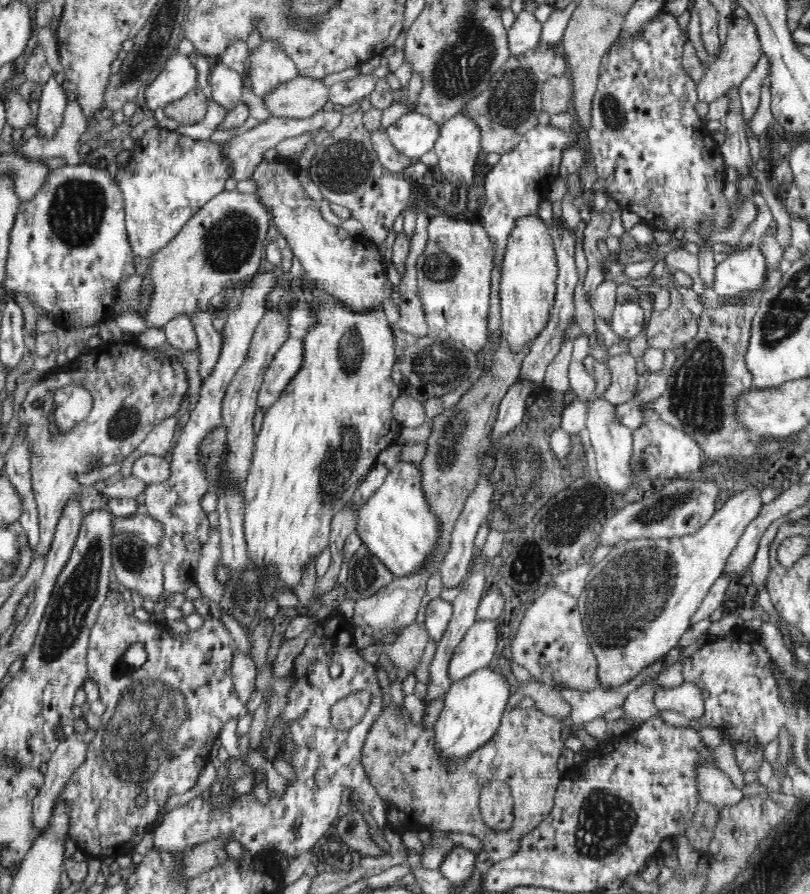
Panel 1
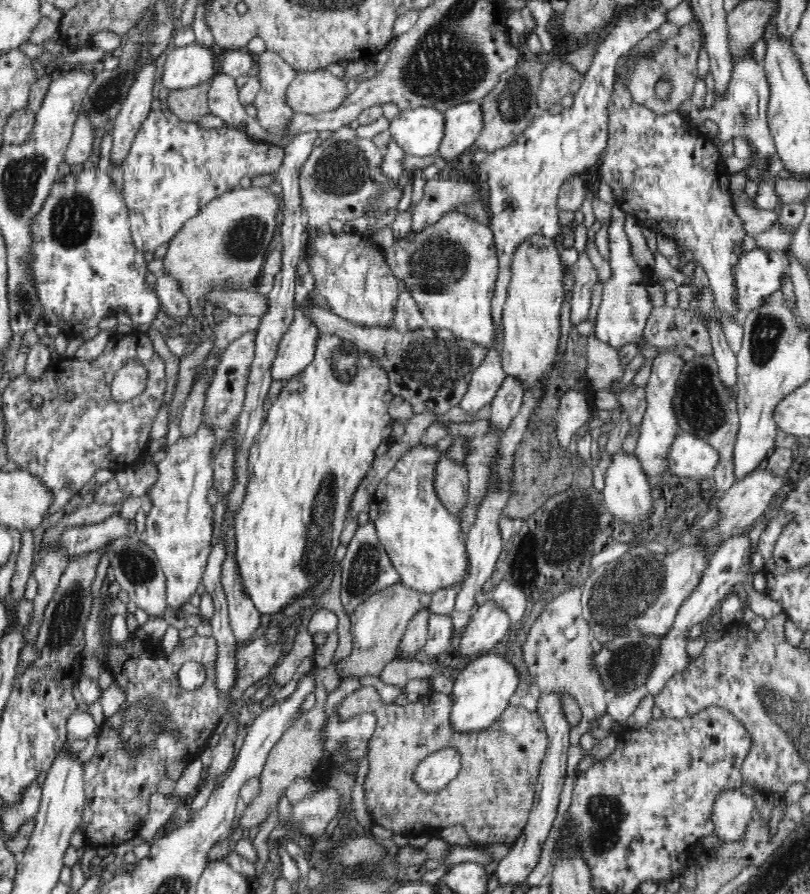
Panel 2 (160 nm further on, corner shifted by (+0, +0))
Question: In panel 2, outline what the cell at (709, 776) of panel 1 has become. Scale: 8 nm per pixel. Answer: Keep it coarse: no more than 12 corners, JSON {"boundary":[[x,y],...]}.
{"boundary":[[740,789],[720,792],[715,834],[742,840],[754,809]]}

